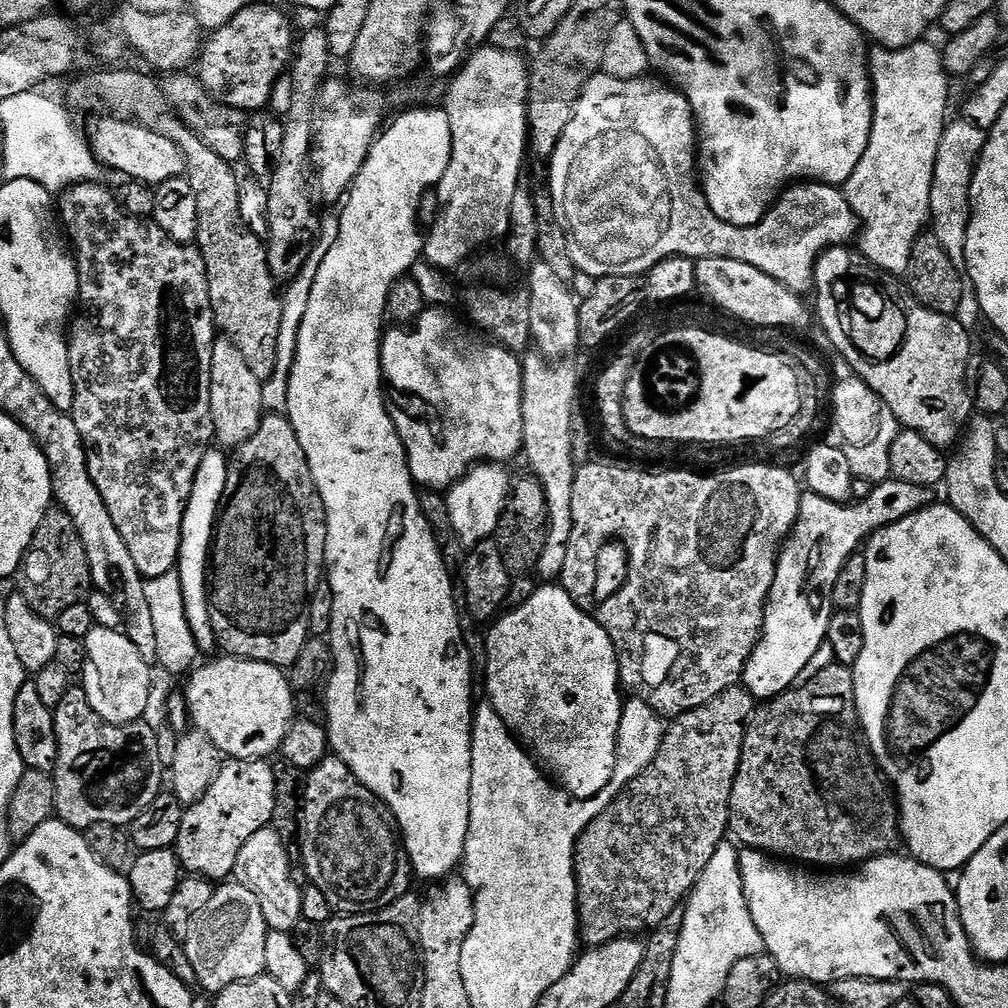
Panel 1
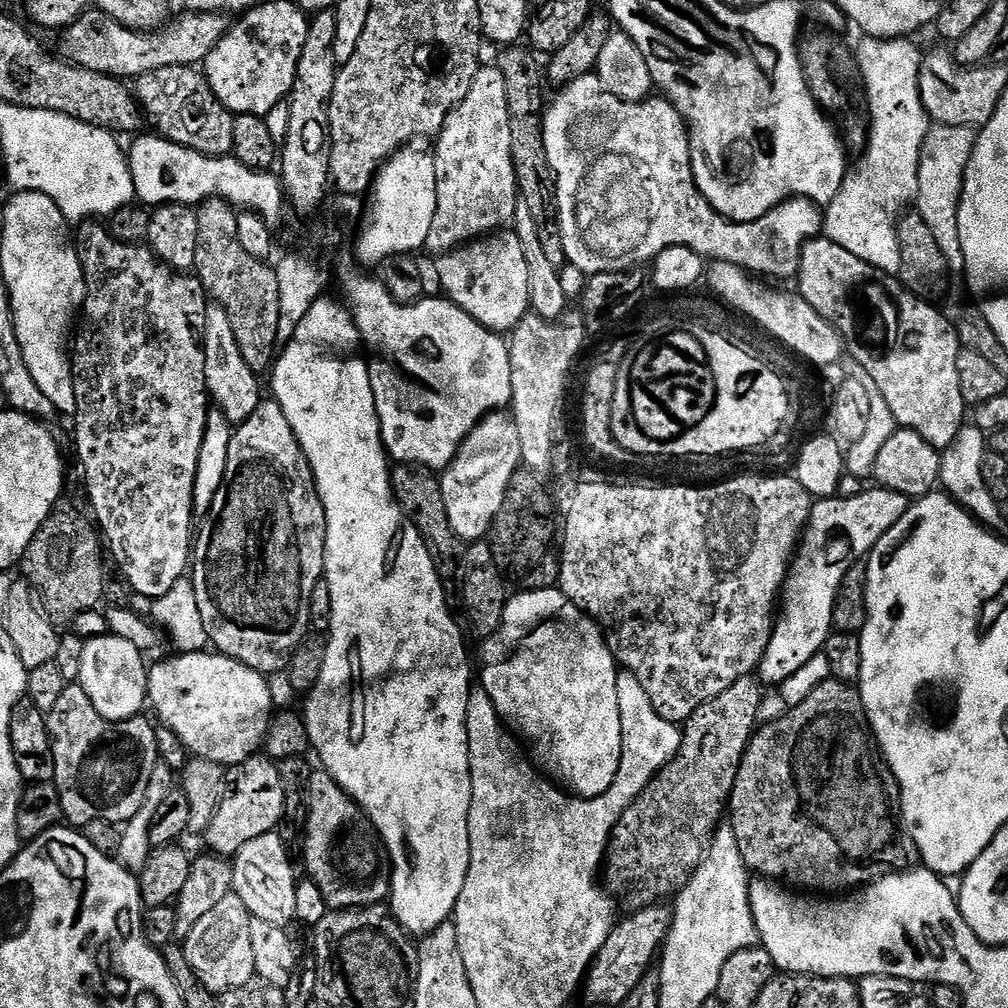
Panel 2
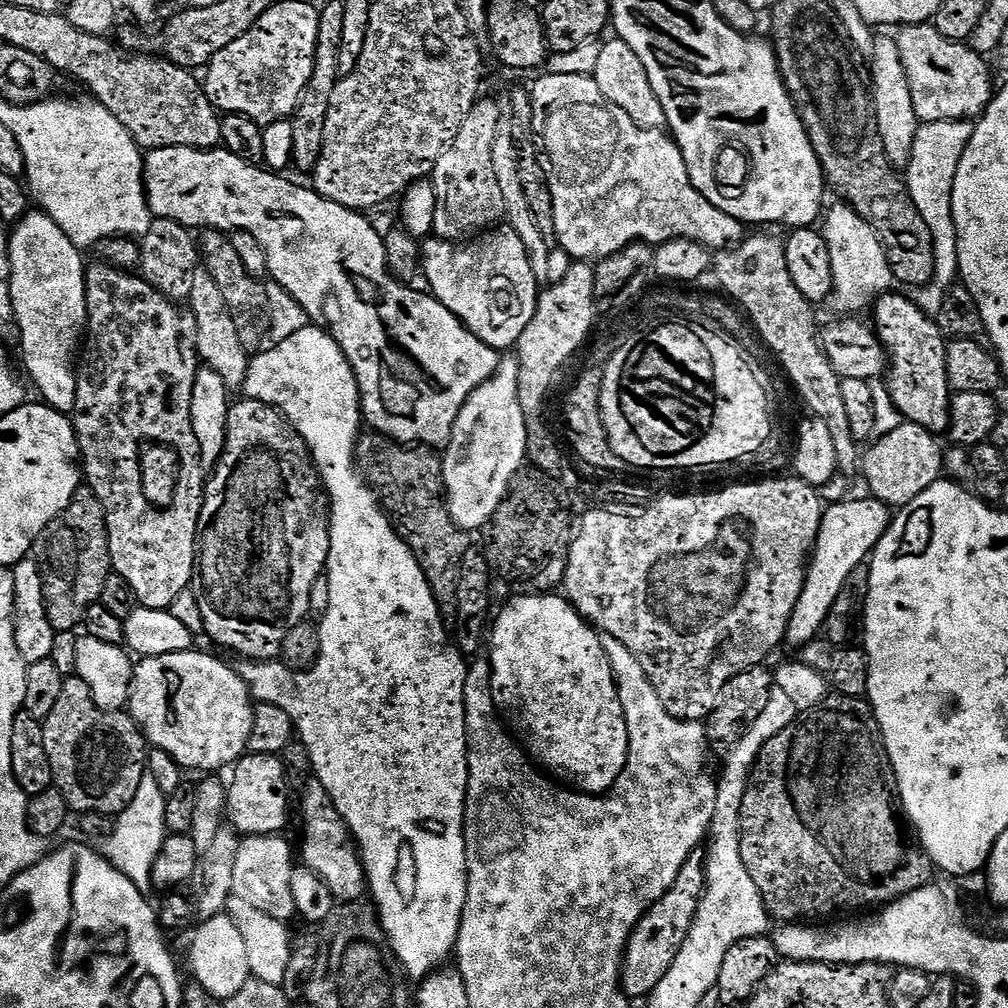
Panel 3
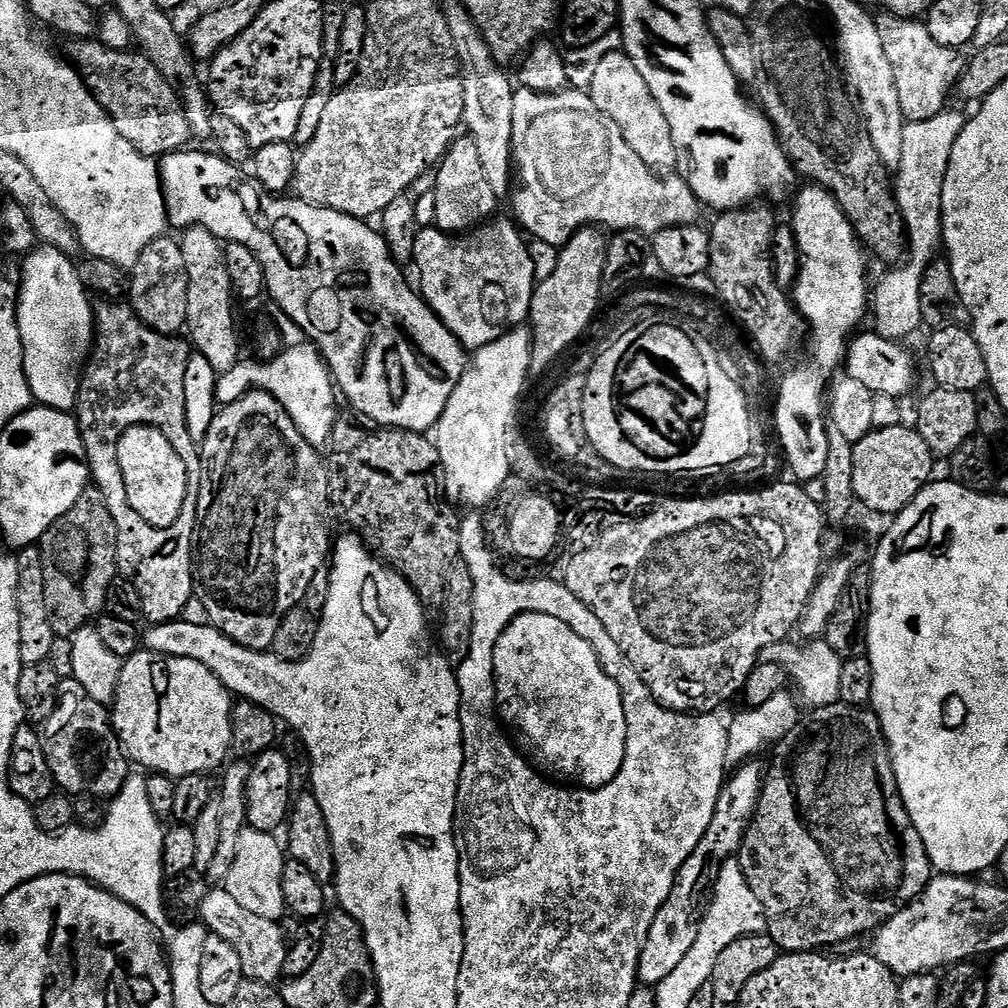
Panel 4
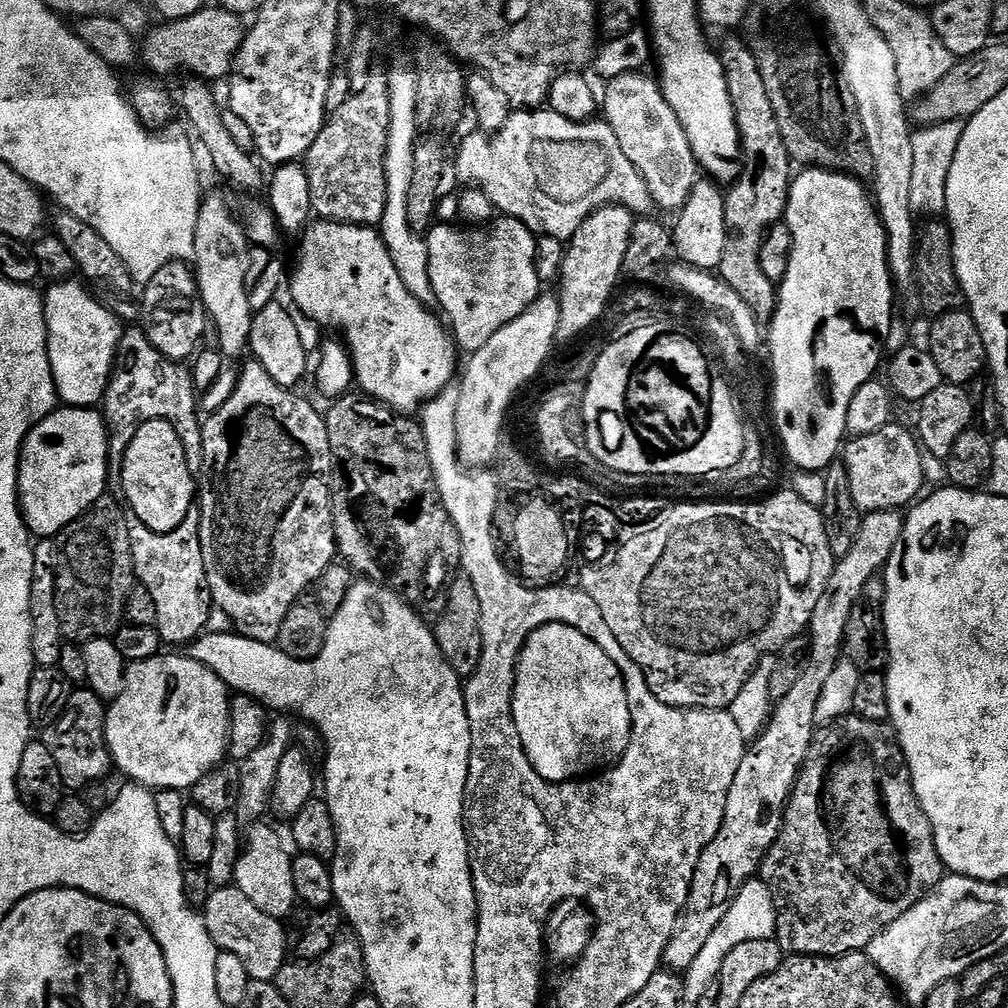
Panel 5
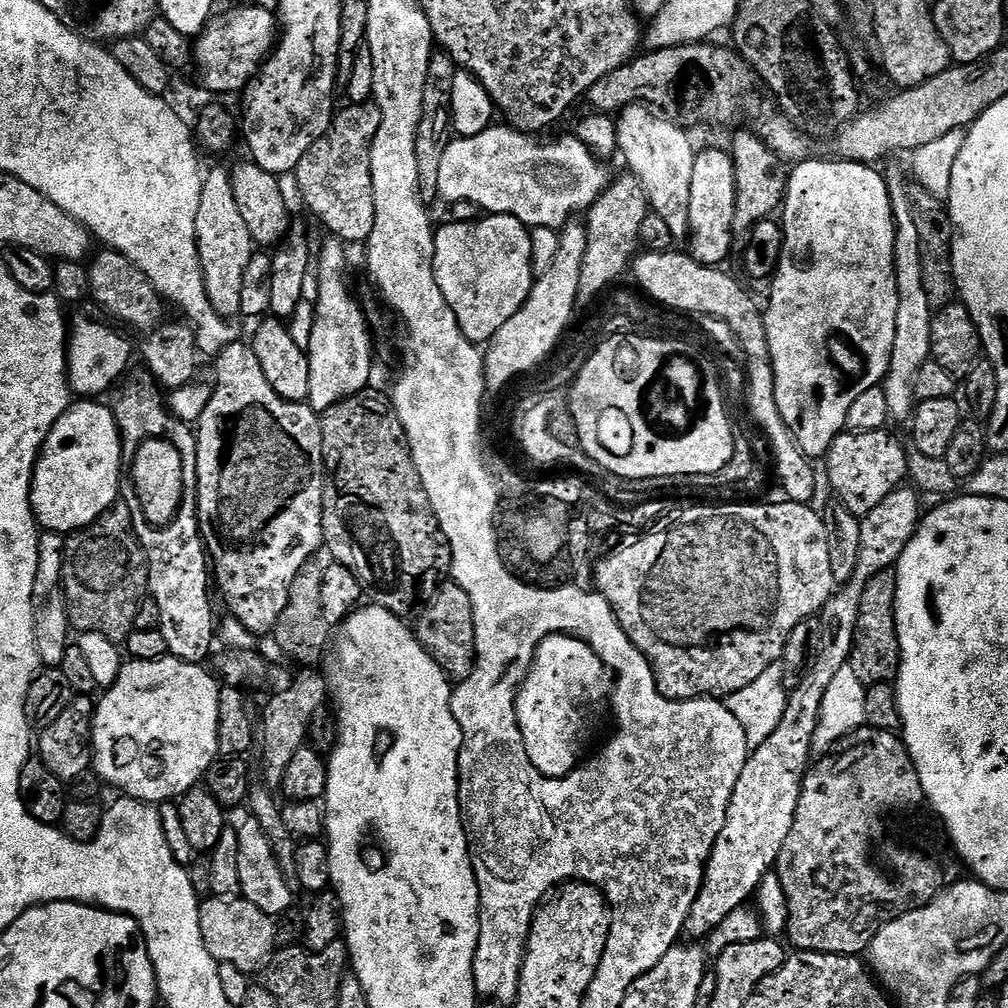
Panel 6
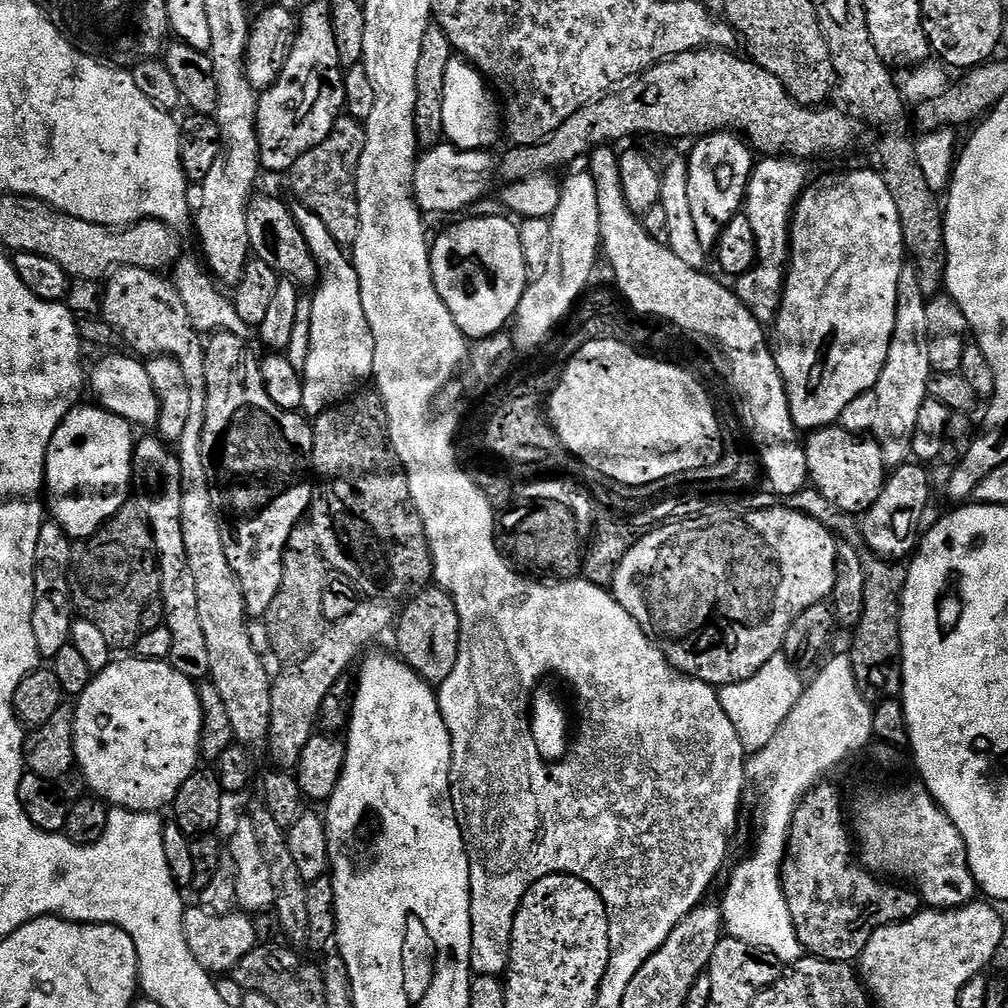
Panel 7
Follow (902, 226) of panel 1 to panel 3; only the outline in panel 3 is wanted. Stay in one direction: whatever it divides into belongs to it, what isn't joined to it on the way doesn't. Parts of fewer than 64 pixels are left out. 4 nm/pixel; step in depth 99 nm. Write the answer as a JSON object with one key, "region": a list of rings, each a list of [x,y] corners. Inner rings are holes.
{"region":[[[891,35],[875,37],[875,56],[876,65],[872,68],[872,76],[870,72],[870,91],[880,127],[880,141],[884,144],[884,153],[888,156],[893,168],[904,170],[907,169],[908,159],[914,150],[914,138],[918,131],[914,102],[910,98],[910,82],[906,78],[906,70],[902,66],[902,58],[896,41]],[[836,202],[836,205],[832,209],[830,208],[827,209],[822,220],[822,225],[824,224],[822,235],[828,247],[828,258],[832,265],[832,283],[834,287],[830,293],[831,303],[841,304],[844,308],[864,308],[869,303],[869,307],[874,298],[885,295],[891,289],[888,287],[894,284],[894,277],[888,261],[888,252],[884,249],[884,243],[880,241],[872,225],[867,220],[863,220],[849,204]]]}

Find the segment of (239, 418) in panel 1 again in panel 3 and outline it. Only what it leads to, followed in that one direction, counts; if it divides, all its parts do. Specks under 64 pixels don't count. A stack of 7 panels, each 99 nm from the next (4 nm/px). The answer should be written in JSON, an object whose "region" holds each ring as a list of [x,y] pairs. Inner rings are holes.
{"region":[[[207,270],[194,274],[194,290],[190,297],[190,311],[196,315],[198,322],[198,351],[200,359],[207,367],[220,375],[222,382],[230,390],[243,389],[248,373],[250,353],[238,342],[238,330],[234,330],[234,318],[228,309],[226,298],[222,298],[222,290]]]}

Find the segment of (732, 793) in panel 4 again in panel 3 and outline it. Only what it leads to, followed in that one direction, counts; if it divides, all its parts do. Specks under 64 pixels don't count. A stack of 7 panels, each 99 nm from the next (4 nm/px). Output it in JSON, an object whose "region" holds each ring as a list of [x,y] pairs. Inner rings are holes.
{"region":[[[693,854],[682,866],[674,886],[661,900],[652,903],[649,912],[636,924],[636,929],[630,934],[628,946],[624,954],[624,966],[620,970],[620,983],[625,996],[647,998],[652,991],[666,978],[666,970],[674,962],[682,942],[690,934],[690,926],[696,917],[700,905],[700,897],[704,894],[704,866],[706,860],[703,855]]]}

